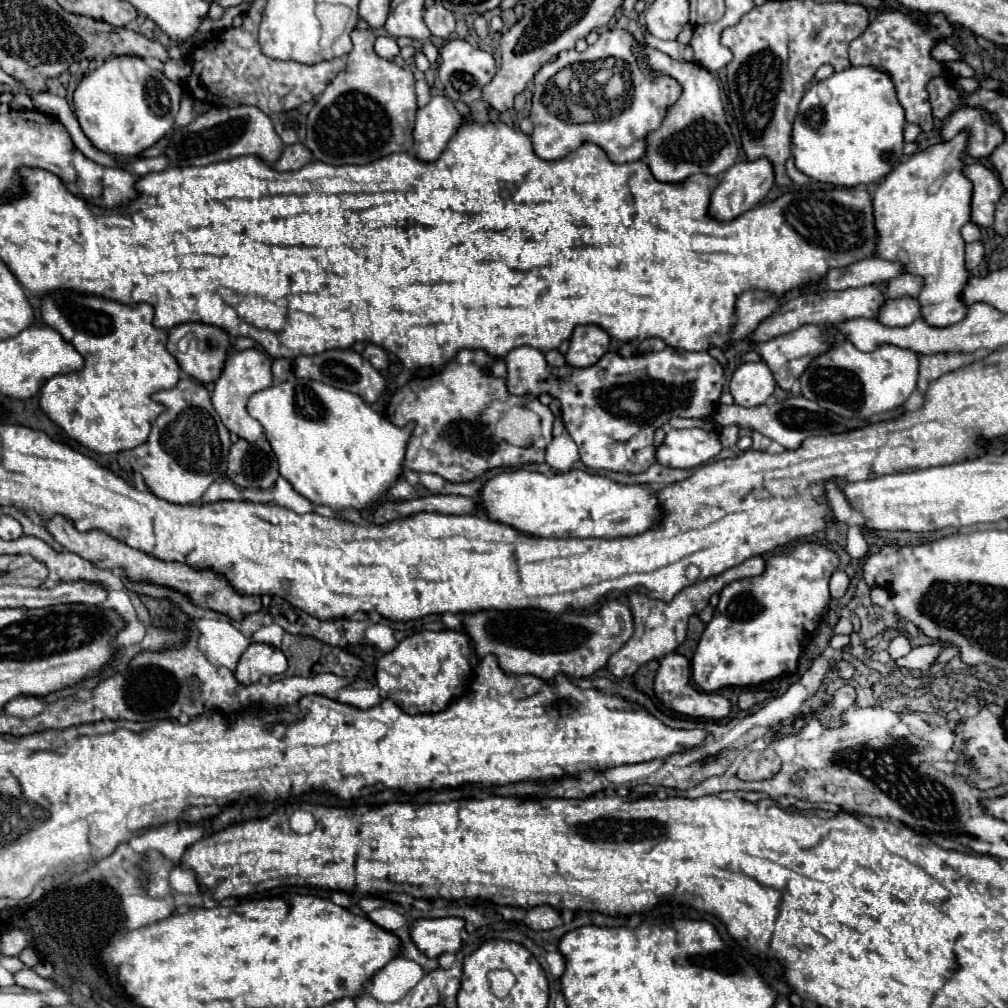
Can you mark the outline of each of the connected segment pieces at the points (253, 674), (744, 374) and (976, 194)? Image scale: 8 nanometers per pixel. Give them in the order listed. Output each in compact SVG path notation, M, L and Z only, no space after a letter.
M253 642L241 656L235 676L237 680L241 680L241 684L253 684L259 682L261 676L283 674L285 670L287 670L287 658L279 648Z
M747 362L733 372L729 390L735 398L735 404L745 408L759 406L771 398L775 390L775 380L765 362Z
M973 162L963 168L963 174L971 180L973 184L973 200L971 200L971 222L989 228L993 224L993 214L995 214L995 204L999 202L1003 188L999 184L999 178L985 168L979 162Z

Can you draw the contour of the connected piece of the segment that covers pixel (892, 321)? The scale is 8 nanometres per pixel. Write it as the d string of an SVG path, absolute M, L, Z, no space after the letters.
M915 298L887 300L877 316L877 320L885 326L909 326L921 316L919 302Z

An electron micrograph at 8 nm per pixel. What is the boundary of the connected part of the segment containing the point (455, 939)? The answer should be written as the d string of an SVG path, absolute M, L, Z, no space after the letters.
M419 918L411 924L411 940L427 958L437 958L461 948L463 926L461 918Z

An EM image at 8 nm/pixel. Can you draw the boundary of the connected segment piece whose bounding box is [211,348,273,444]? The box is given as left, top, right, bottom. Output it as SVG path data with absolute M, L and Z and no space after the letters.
M257 348L235 352L233 356L229 356L229 360L223 368L223 374L215 382L215 390L211 394L211 400L213 400L213 406L215 406L217 414L221 416L223 424L227 426L229 432L237 434L239 438L247 440L249 444L253 444L263 434L263 426L247 414L247 400L251 398L251 394L255 394L259 390L265 390L271 384L273 384L271 358L269 358L269 354L265 354L263 350L257 350Z

